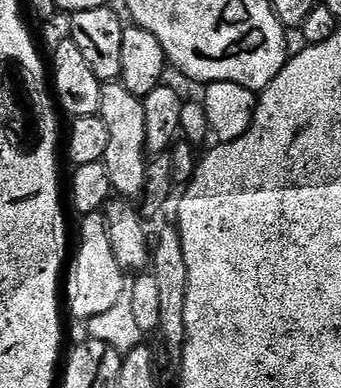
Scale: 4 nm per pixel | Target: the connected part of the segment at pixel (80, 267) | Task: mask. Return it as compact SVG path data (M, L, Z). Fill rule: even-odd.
M99 211L85 215L80 221L80 245L75 245L74 255L70 260L70 267L66 272L66 279L62 284L62 292L66 297L66 308L80 319L86 322L97 314L118 303L118 298L126 290L126 272L120 268L114 258L114 251L110 246L110 234L107 233L107 222ZM76 252L76 257L75 256ZM72 268L72 269L71 269Z

